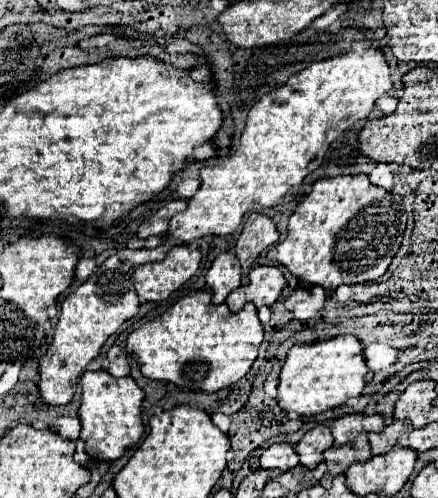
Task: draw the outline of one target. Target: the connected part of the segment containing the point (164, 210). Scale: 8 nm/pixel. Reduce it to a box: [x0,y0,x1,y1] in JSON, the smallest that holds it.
[137,199,187,239]

